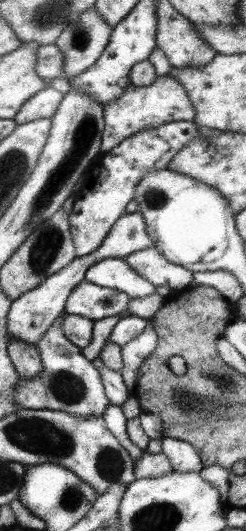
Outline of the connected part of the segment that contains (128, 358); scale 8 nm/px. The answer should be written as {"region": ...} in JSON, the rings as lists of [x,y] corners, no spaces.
{"region":[[[146,320],[144,330],[136,338],[126,342],[120,349],[122,369],[120,375],[126,387],[132,391],[138,377],[138,366],[148,358],[148,355],[156,348],[156,333],[154,332],[154,320]]]}

